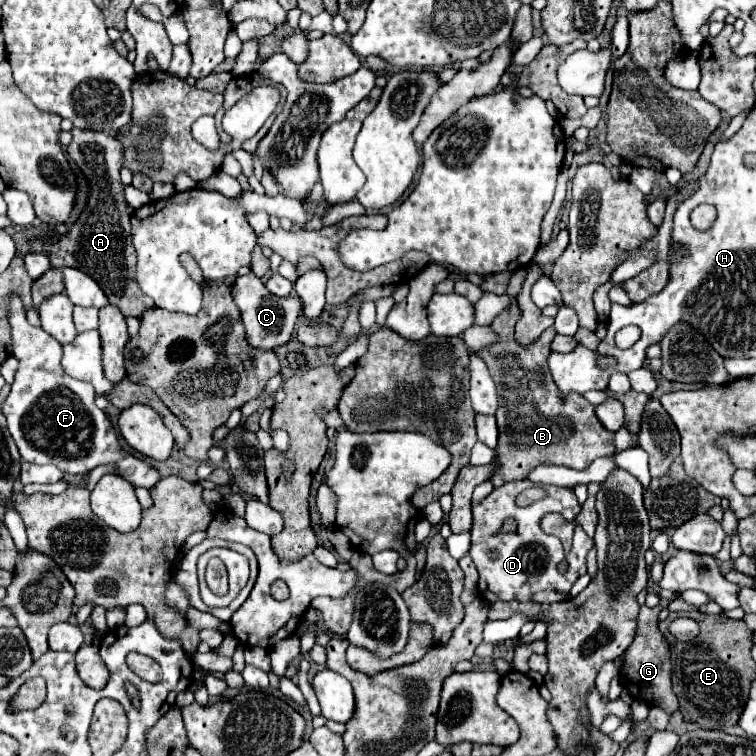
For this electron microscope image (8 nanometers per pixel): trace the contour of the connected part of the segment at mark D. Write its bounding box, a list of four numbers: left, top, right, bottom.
[470,479,594,603]

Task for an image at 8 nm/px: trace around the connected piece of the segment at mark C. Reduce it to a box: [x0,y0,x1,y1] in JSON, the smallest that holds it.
[232,273,302,349]

